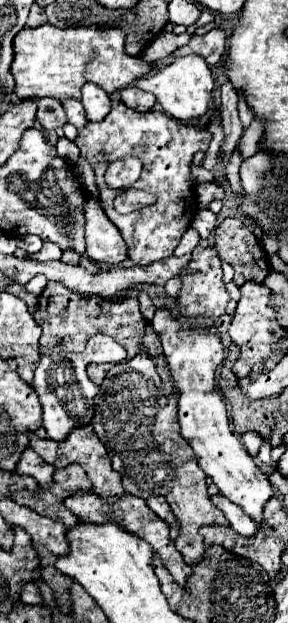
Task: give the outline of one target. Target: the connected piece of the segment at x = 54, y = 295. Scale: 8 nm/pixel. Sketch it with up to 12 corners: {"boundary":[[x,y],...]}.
{"boundary":[[57,282],[39,296],[41,354],[83,352],[93,334],[127,358],[141,342],[171,392],[159,338],[137,298],[83,298]]}

